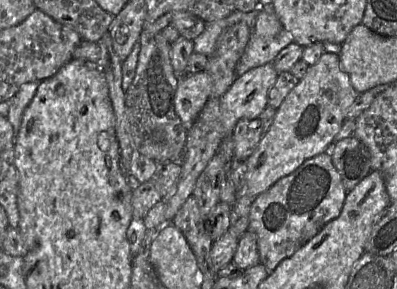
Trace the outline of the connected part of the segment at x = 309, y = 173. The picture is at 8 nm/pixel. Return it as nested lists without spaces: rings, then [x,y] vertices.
[[[329,152],[321,153],[304,161],[292,173],[282,177],[268,190],[258,195],[251,205],[248,230],[255,233],[257,237],[260,263],[269,273],[273,272],[281,261],[292,256],[317,235],[328,222],[340,215],[346,195],[347,190]]]

